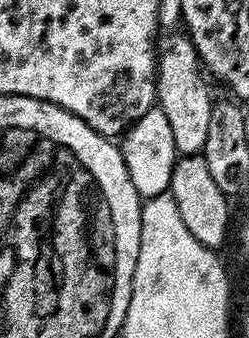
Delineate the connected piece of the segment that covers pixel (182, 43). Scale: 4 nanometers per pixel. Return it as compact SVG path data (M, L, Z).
M173 33L163 36L157 43L156 54L156 100L169 120L176 152L182 156L200 154L204 147L209 120L212 115L213 98L205 84L196 49L186 34Z

